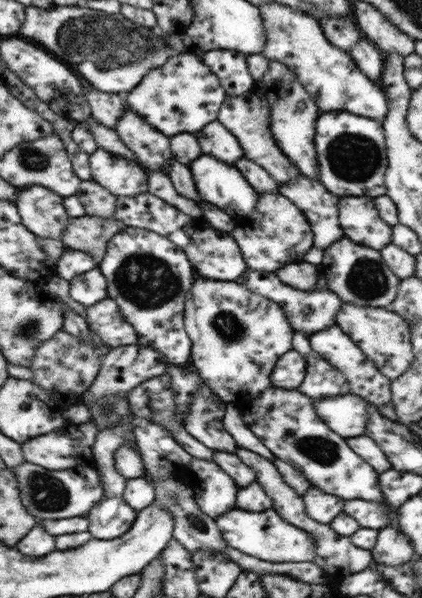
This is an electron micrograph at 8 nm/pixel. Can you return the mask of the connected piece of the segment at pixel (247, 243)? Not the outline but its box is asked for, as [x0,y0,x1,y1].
[231,192,314,273]

